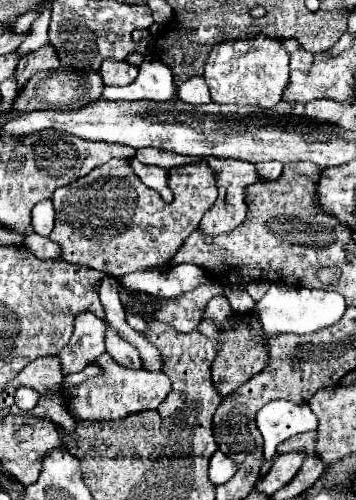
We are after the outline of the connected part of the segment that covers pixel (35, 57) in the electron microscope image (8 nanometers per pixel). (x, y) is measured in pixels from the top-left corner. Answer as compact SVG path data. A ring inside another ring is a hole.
M48 45L26 55L24 61L20 63L18 67L18 75L16 75L16 81L18 81L18 89L24 87L26 81L30 81L30 77L36 73L36 71L52 71L52 69L58 69L58 57L54 57L54 49L50 49Z

